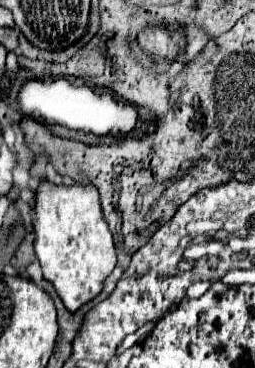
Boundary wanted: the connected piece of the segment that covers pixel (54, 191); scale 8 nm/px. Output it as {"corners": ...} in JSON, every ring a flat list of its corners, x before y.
{"corners":[[42,180,36,190,32,230,44,278,56,286,64,306,70,308,70,312,76,312,84,302,92,300,102,290,104,278,116,266,114,242,102,214,98,188,92,182,64,186]]}

